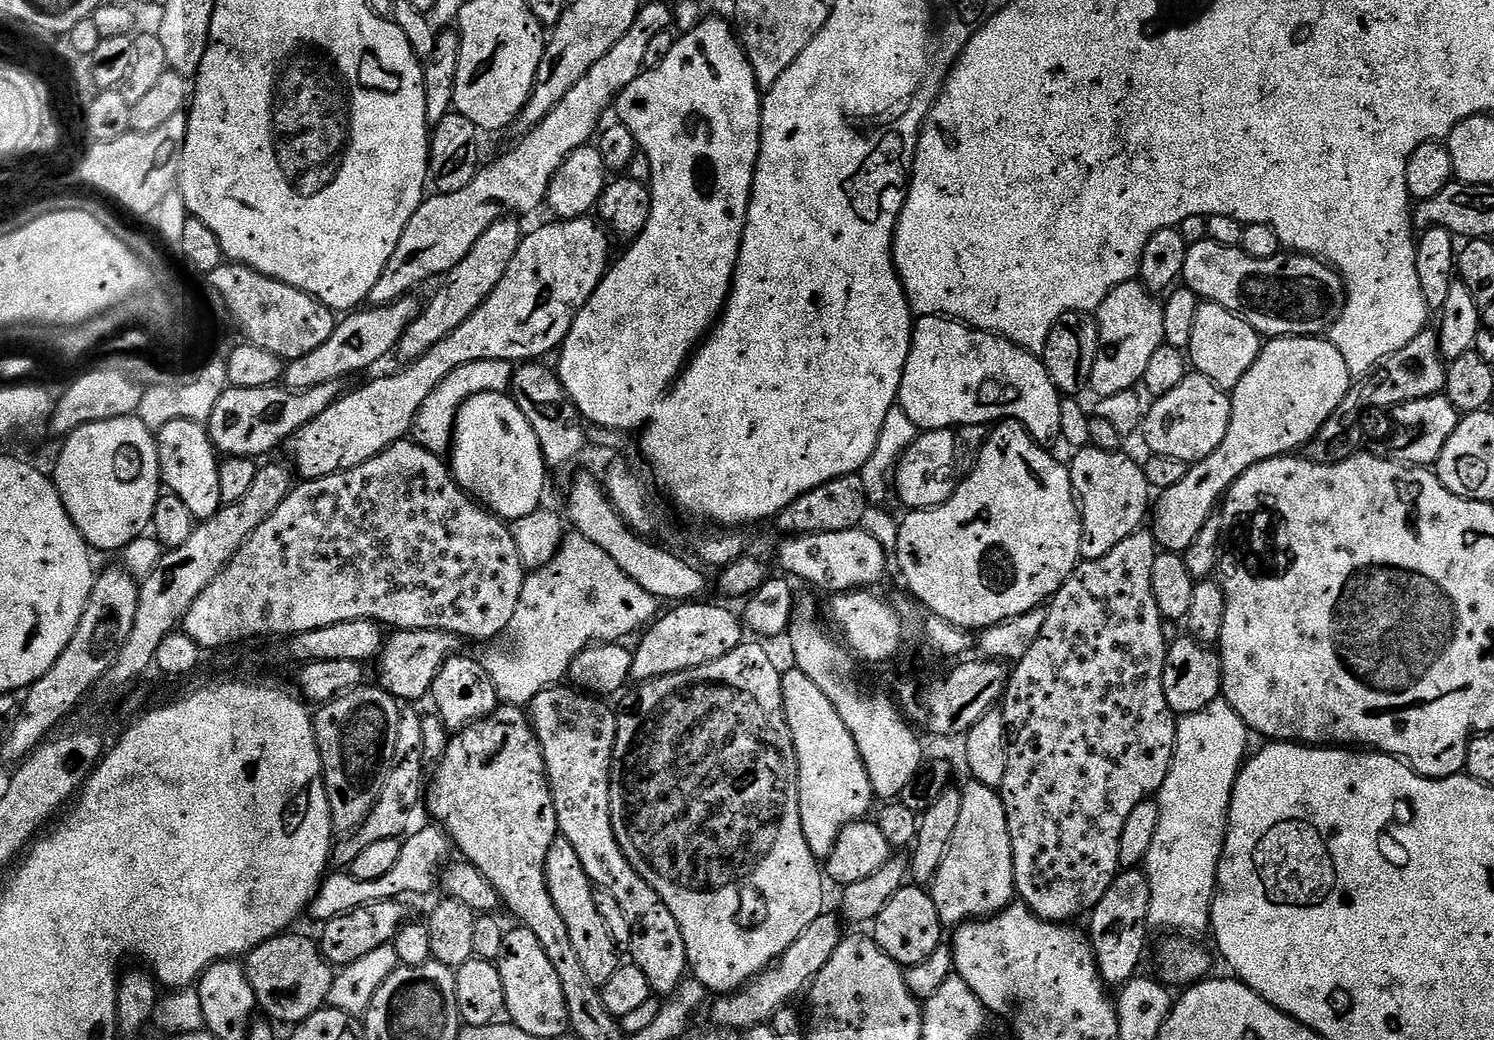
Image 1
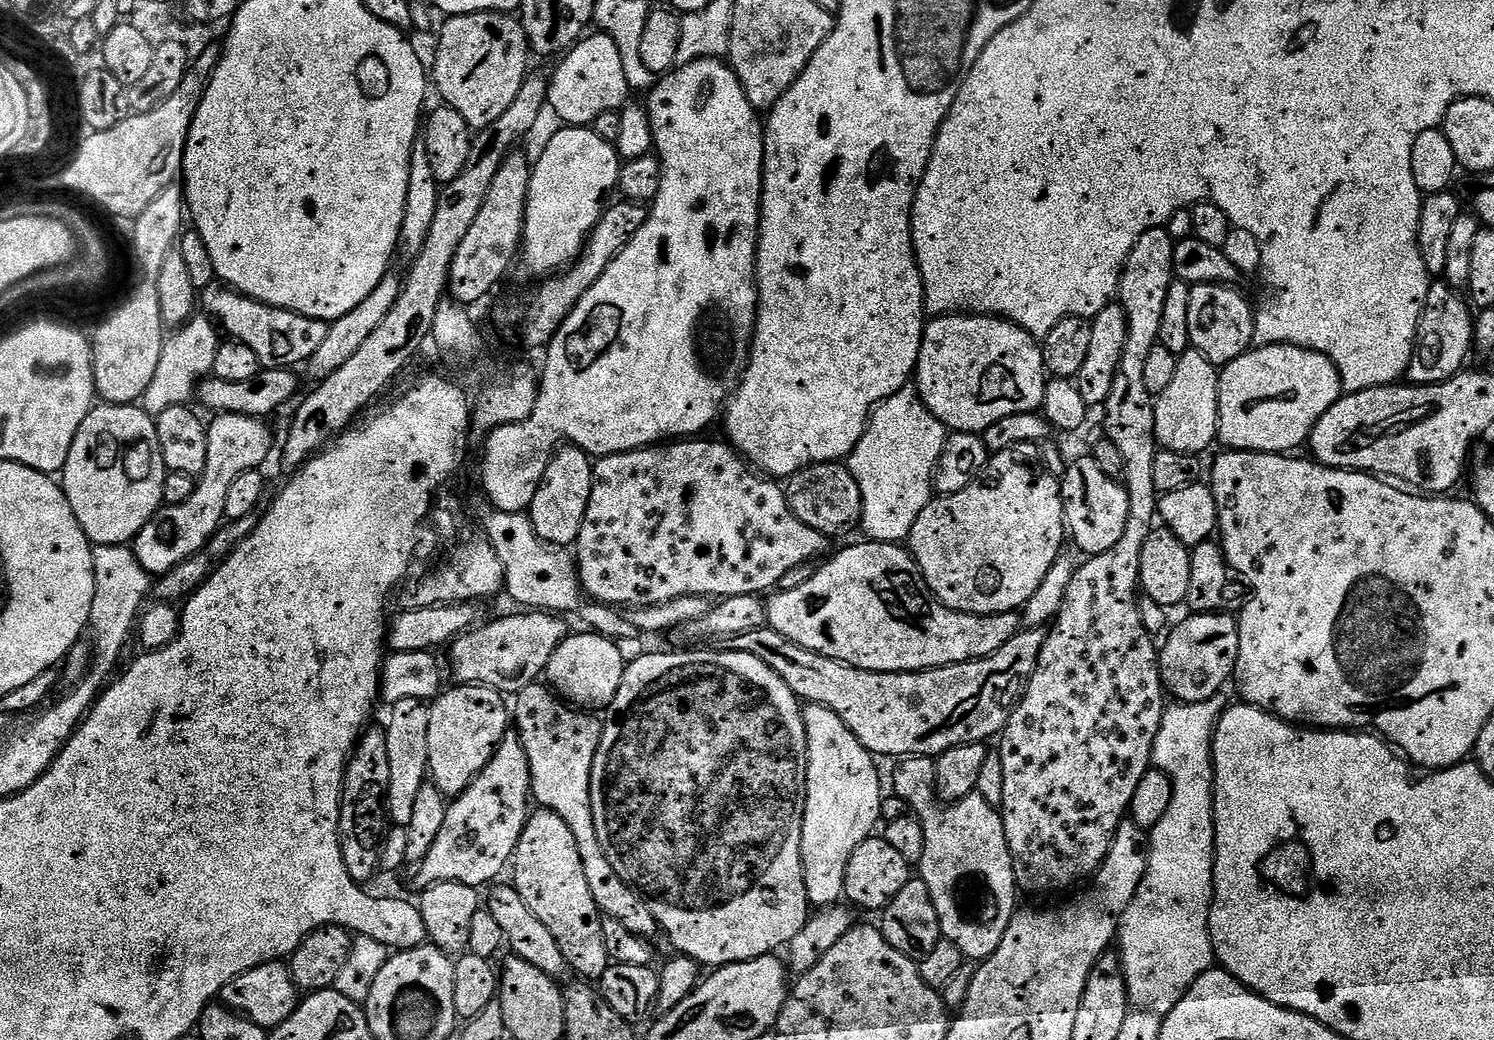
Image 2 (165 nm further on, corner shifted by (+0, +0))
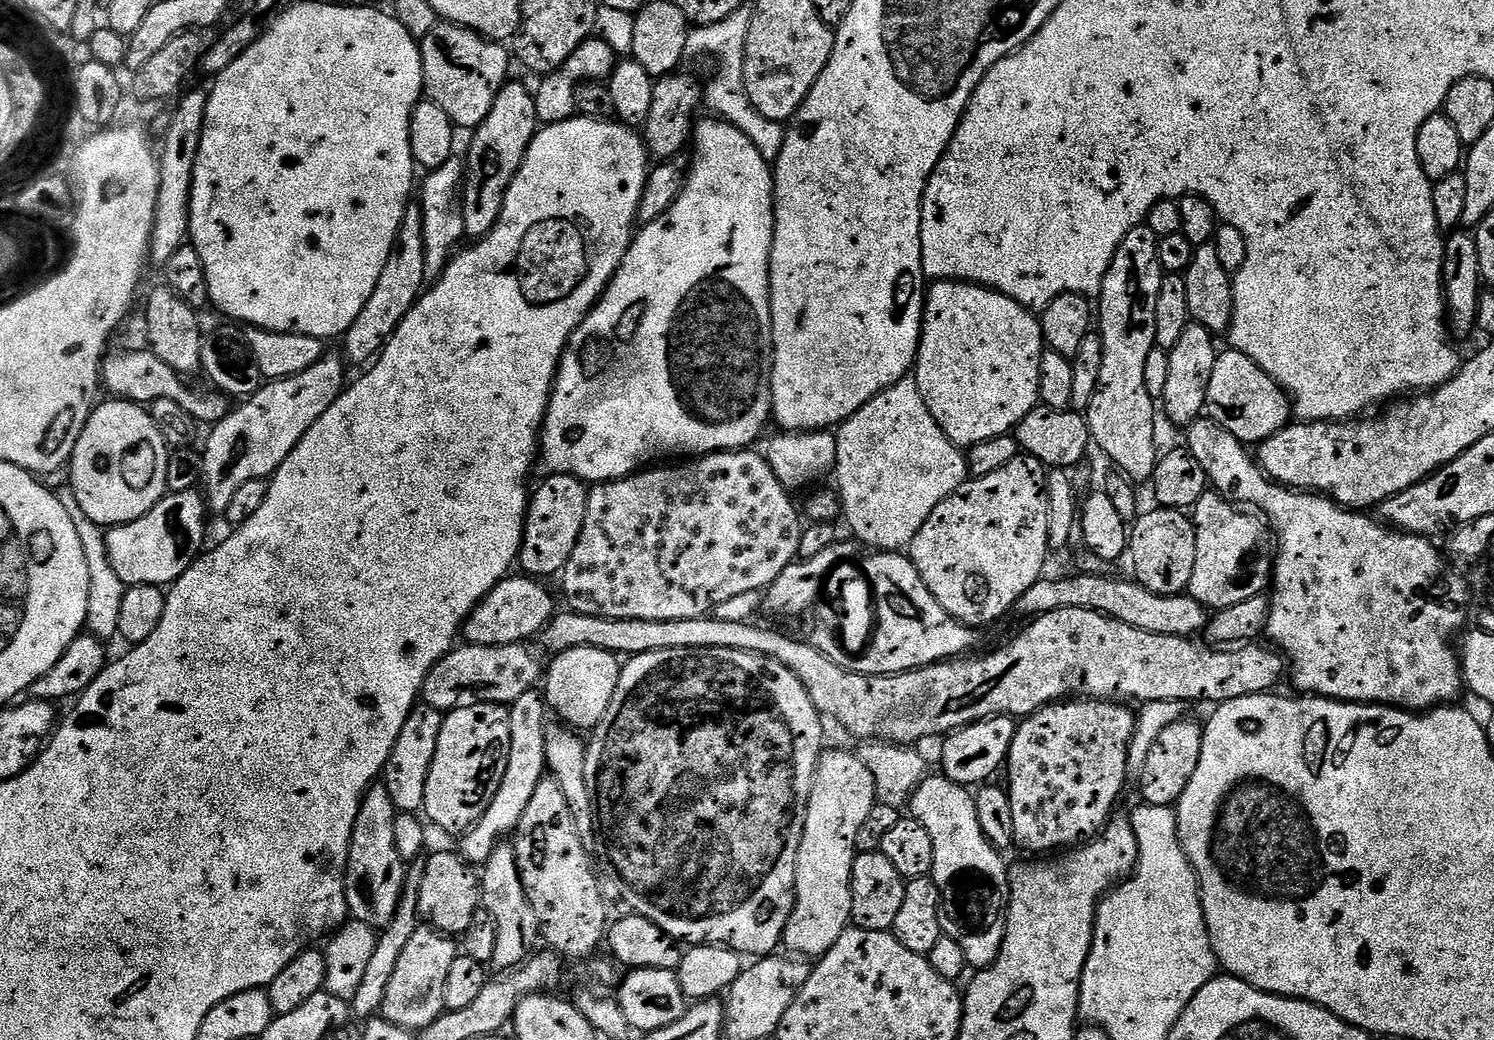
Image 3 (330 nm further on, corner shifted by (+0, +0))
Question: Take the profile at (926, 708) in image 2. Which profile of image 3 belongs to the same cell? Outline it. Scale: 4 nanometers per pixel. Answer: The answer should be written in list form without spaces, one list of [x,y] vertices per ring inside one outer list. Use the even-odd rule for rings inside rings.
[[[1071,608],[1070,610],[1054,610],[1053,612],[1047,612],[1041,616],[1029,619],[1028,624],[1012,641],[1009,642],[1005,648],[1000,648],[997,652],[992,652],[989,656],[984,656],[981,660],[968,660],[972,658],[956,658],[951,662],[941,662],[939,664],[929,664],[927,668],[915,668],[912,672],[897,672],[895,676],[863,676],[860,672],[848,672],[842,666],[838,666],[823,652],[819,652],[815,644],[809,642],[807,639],[795,640],[792,636],[786,636],[782,632],[778,632],[774,628],[759,628],[756,622],[722,622],[716,619],[715,615],[709,614],[702,618],[682,618],[681,620],[671,620],[670,622],[646,622],[645,620],[639,620],[638,618],[618,618],[617,620],[611,620],[610,618],[598,618],[597,616],[591,616],[590,614],[578,614],[571,610],[557,611],[556,615],[552,617],[552,621],[548,623],[548,627],[544,629],[542,633],[542,641],[549,648],[549,653],[555,654],[557,652],[565,652],[566,650],[574,650],[575,648],[597,648],[598,650],[606,650],[607,652],[616,653],[620,658],[631,658],[633,656],[641,656],[647,652],[657,652],[658,650],[690,650],[691,648],[725,648],[726,650],[738,650],[739,652],[753,652],[759,656],[768,656],[771,660],[777,660],[782,662],[782,666],[786,666],[786,670],[790,670],[798,678],[798,682],[804,684],[806,694],[810,694],[810,702],[814,702],[814,706],[820,711],[821,717],[827,718],[829,721],[837,720],[846,731],[852,736],[857,736],[857,741],[871,742],[873,740],[883,740],[890,744],[902,744],[905,746],[919,745],[919,740],[928,740],[931,736],[940,736],[939,738],[947,737],[949,734],[957,732],[959,728],[965,728],[970,726],[974,722],[979,720],[988,720],[991,716],[1011,716],[1013,718],[1023,718],[1026,716],[1032,716],[1040,708],[1044,708],[1048,704],[1057,703],[1061,699],[1060,696],[1068,688],[1068,683],[1076,676],[1076,688],[1077,693],[1083,694],[1085,697],[1094,700],[1106,700],[1109,702],[1132,702],[1128,700],[1140,700],[1144,704],[1150,702],[1170,702],[1171,700],[1183,700],[1185,702],[1191,702],[1191,700],[1212,700],[1213,705],[1223,704],[1225,700],[1233,700],[1234,698],[1242,698],[1243,696],[1258,696],[1261,694],[1268,694],[1273,691],[1272,688],[1280,679],[1285,679],[1286,676],[1286,660],[1283,655],[1275,647],[1267,646],[1268,648],[1259,648],[1260,644],[1256,642],[1248,642],[1243,646],[1209,646],[1207,643],[1201,642],[1201,644],[1195,644],[1197,641],[1192,638],[1185,638],[1182,636],[1167,636],[1166,634],[1150,634],[1146,630],[1138,630],[1134,626],[1126,626],[1126,622],[1118,622],[1113,620],[1111,616],[1103,616],[1101,612],[1095,612],[1094,610],[1082,610],[1081,608]]]

